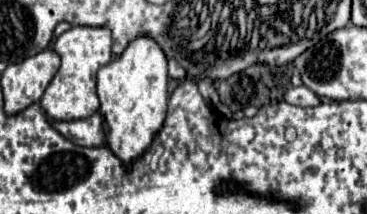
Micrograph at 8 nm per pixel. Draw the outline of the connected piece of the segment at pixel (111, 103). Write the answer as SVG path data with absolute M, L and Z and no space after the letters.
M140 35L128 43L122 55L114 57L108 65L104 65L98 71L98 97L100 97L100 113L106 119L106 139L108 139L108 149L112 149L120 159L126 163L136 159L140 151L146 151L152 145L152 135L160 131L160 123L164 123L166 115L166 101L168 101L168 61L160 45L148 37Z

